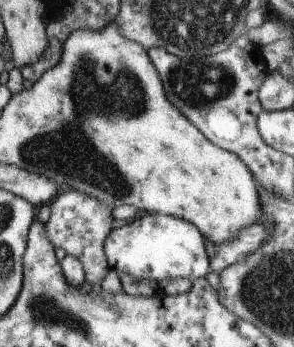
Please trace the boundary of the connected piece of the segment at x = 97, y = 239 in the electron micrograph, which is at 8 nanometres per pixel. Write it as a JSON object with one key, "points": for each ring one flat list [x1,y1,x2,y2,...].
{"points":[[64,188,50,201,49,209,50,214,44,226,52,246,61,247,65,254,71,254,81,262,85,282,100,283,108,269,103,244,112,230,112,209,80,191]]}

